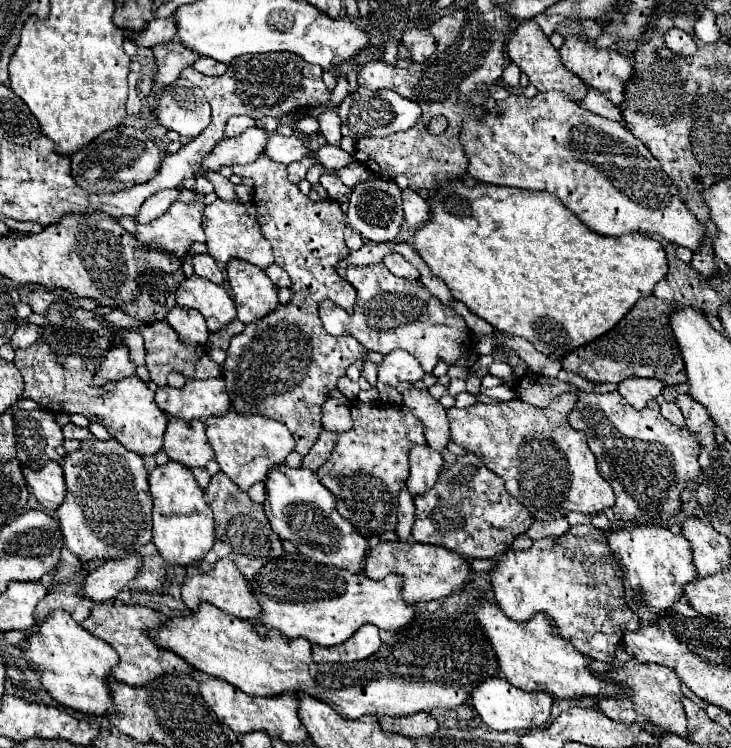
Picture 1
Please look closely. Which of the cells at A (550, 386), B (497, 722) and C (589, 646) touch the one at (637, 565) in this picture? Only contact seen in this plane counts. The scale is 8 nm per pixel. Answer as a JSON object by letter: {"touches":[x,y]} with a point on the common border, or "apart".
{"A":{"touches":[648,524]},"B":"apart","C":{"touches":[623,579]}}

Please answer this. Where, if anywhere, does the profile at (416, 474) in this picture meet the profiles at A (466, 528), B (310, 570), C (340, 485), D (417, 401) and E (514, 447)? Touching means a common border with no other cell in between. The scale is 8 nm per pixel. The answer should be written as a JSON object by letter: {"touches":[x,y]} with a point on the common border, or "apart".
{"A":{"touches":[430,487]},"B":"apart","C":{"touches":[408,459]},"D":{"touches":[433,447]},"E":"apart"}

